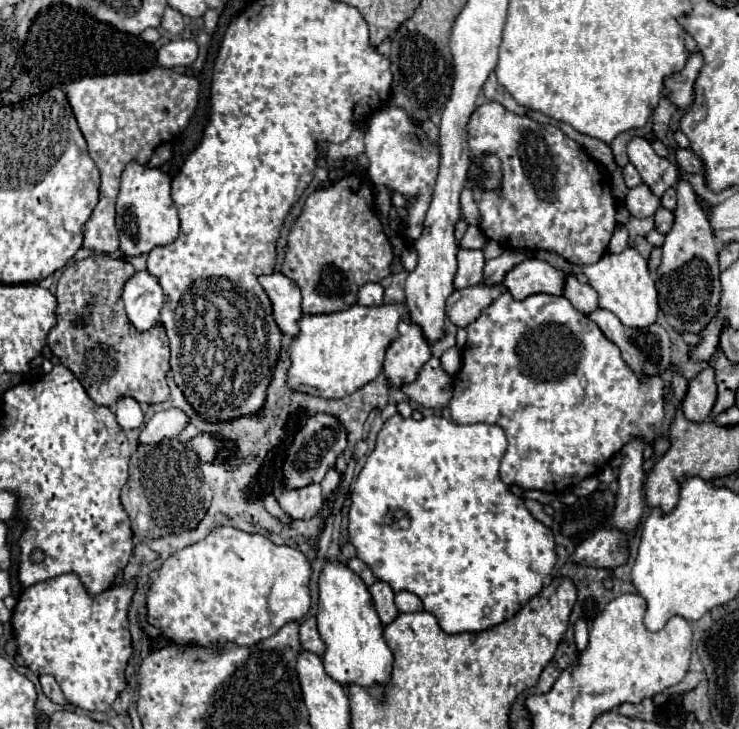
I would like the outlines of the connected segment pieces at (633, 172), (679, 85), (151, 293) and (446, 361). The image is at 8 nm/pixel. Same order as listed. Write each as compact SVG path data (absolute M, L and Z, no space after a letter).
M632 164L624 166L624 182L626 182L626 186L628 186L628 188L634 188L634 186L642 184L642 178L640 178L638 170L636 170Z
M696 52L688 58L682 72L678 72L666 80L668 98L682 110L688 110L694 102L694 84L696 84L700 70L702 70L702 64L704 64L702 56L700 56L700 52Z
M136 272L124 286L124 304L128 320L138 332L148 332L158 326L164 306L164 292L148 272Z
M450 348L450 350L446 350L446 352L442 354L440 362L442 362L444 370L446 370L450 376L454 376L454 374L460 370L460 364L462 364L460 348Z

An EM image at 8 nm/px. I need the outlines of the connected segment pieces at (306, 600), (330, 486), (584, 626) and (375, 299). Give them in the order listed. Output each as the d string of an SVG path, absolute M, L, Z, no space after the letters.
M230 526L214 528L204 540L174 552L160 570L150 574L152 588L148 592L148 622L162 630L178 648L212 646L218 640L254 646L270 638L290 620L302 620L312 604L310 578L312 564L304 552L294 546L278 546L266 536L248 534Z
M332 468L328 474L326 474L326 478L324 478L324 482L320 482L320 486L322 486L322 498L324 498L324 502L328 502L328 498L330 498L330 494L338 488L338 484L340 484L340 474Z
M580 618L575 623L574 629L575 629L575 644L577 653L581 653L588 644L588 621Z
M368 282L358 292L358 304L362 306L378 306L384 300L384 288L380 284Z

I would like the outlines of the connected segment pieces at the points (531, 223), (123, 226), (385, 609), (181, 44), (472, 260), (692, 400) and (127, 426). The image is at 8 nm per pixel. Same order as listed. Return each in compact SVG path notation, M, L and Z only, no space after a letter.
M486 102L478 106L468 124L468 146L472 156L482 152L492 152L502 160L504 182L498 190L484 190L474 180L468 180L468 186L474 190L474 198L480 208L480 228L486 238L498 242L502 248L516 250L548 250L556 252L568 262L582 266L594 264L606 252L612 232L616 228L616 202L610 192L610 182L598 170L596 162L586 154L586 150L568 138L560 128L552 124L540 124L528 116L518 116L506 110L498 102Z
M138 162L126 166L116 202L116 228L120 234L120 252L124 256L150 254L156 246L172 244L178 238L180 220L170 196L170 178L162 170L150 170Z
M376 582L370 588L370 594L372 594L372 600L374 600L376 612L380 616L380 622L384 626L394 622L396 616L398 616L398 610L394 606L394 592L392 592L392 588L386 582Z
M174 40L158 50L156 62L162 68L190 66L196 60L196 56L198 56L198 46L194 40Z
M460 248L458 250L458 272L454 278L454 286L460 290L460 288L474 286L476 282L482 282L484 280L484 274L482 274L484 264L486 264L486 258L484 258L482 250Z
M704 368L694 380L688 384L688 394L682 402L684 414L688 420L704 422L710 420L712 408L716 404L716 382L714 382L714 368Z
M120 398L114 406L114 414L118 424L124 430L132 430L132 428L140 428L144 422L144 414L140 410L140 404L132 398Z

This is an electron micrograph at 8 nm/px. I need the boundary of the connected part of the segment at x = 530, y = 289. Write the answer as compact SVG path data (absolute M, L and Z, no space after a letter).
M528 258L506 274L504 286L508 286L508 292L516 300L524 300L532 294L562 296L568 276L570 276L568 272L554 268L544 260Z

